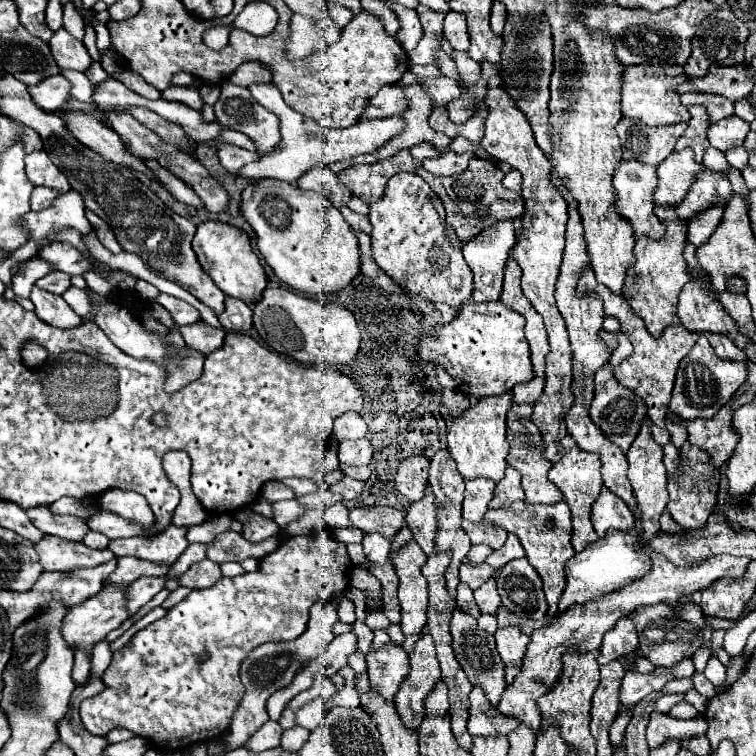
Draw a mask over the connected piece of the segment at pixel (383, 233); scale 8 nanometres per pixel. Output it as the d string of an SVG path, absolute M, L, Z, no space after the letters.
M399 172L389 178L385 194L369 204L373 224L371 246L379 268L401 288L431 302L463 304L473 292L473 274L461 254L461 242L447 228L445 210L429 184L411 172Z

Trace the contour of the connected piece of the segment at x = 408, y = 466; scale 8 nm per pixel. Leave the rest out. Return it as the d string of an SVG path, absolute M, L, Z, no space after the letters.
M413 454L409 458L405 458L399 464L397 470L397 478L395 478L395 488L411 502L419 500L425 496L425 488L427 488L427 470L429 470L431 460L427 456L419 456Z

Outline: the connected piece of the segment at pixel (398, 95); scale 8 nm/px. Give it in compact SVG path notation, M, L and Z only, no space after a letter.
M393 84L393 86L383 86L383 90L367 102L363 114L399 114L406 107L403 88L399 84Z

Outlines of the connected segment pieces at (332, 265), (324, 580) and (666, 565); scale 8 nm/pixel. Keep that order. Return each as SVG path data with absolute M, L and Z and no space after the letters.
M263 178L263 180L249 184L241 192L241 214L243 214L245 222L257 234L257 248L259 248L261 256L273 268L275 276L281 282L285 282L282 285L285 288L291 286L298 293L319 298L339 292L357 276L357 272L359 272L357 238L355 238L351 226L345 222L343 214L321 194L301 190L283 180Z
M319 528L317 534L311 534L311 536L293 536L293 538L287 538L275 552L267 554L265 558L261 558L259 562L259 568L255 572L247 572L243 576L237 576L237 578L221 578L215 586L211 588L205 588L205 590L191 590L191 594L179 602L177 606L173 606L171 610L167 610L167 616L149 624L145 630L137 632L133 636L133 640L123 646L121 650L113 652L113 660L109 664L109 668L105 670L103 674L103 682L105 682L105 690L93 698L87 698L81 702L81 722L85 726L87 732L95 734L95 736L105 736L109 730L113 728L127 728L131 732L135 732L137 736L143 736L147 738L149 742L153 742L155 746L163 748L163 750L185 750L193 744L199 744L199 742L209 742L213 738L217 738L219 734L223 734L227 728L229 728L229 722L239 706L239 702L243 700L243 694L245 694L245 686L239 678L239 666L243 662L243 658L247 654L251 654L251 650L255 650L257 646L265 644L265 642L279 642L279 640L293 640L297 638L299 634L305 632L307 628L307 622L309 622L309 610L311 606L317 601L330 602L335 596L343 594L345 592L345 586L349 585L349 572L352 568L352 563L347 556L347 550L345 550L345 544L343 542L337 542L333 538L333 534L327 530L327 528Z
M653 550L651 552L651 570L643 578L639 578L639 580L631 582L629 586L625 586L621 590L615 590L613 594L607 594L603 598L595 598L595 600L585 602L585 604L575 604L575 606L571 606L571 610L565 610L559 616L555 616L547 626L543 626L539 630L533 630L531 642L527 644L525 656L523 656L523 662L521 662L521 672L505 688L505 692L501 696L501 702L497 706L499 712L515 718L519 724L527 724L533 730L539 730L541 714L539 714L539 708L537 708L535 700L541 694L545 694L547 688L551 688L551 684L557 682L557 678L561 674L561 662L559 660L561 660L561 654L569 646L575 644L581 653L597 649L598 636L599 642L601 642L605 632L615 628L617 620L621 620L623 616L629 616L635 608L649 606L649 604L659 604L659 602L667 602L667 600L679 600L683 596L691 596L693 592L705 590L715 580L725 578L725 576L739 578L747 570L749 562L751 562L751 558L747 558L747 556L719 554L719 556L703 558L697 564L675 566L675 564L671 564L669 558L663 558L663 554Z

